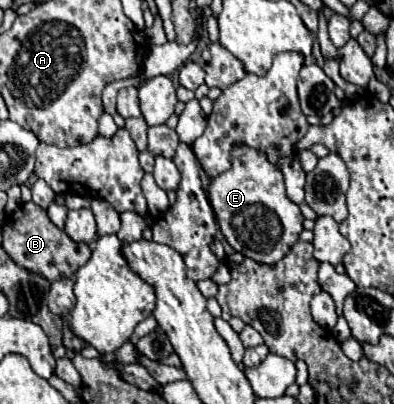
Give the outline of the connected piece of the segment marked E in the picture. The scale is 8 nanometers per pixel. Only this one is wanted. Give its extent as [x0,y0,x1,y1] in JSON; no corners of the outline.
[207,143,305,265]

